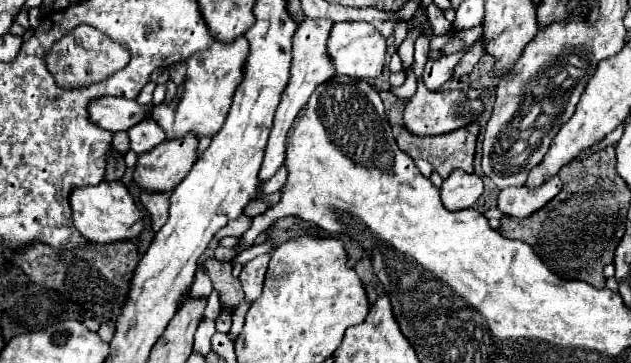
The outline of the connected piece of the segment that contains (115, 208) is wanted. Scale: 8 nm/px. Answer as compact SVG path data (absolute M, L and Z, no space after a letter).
M101 182L97 186L75 188L69 196L73 210L75 228L89 240L97 244L113 244L123 240L133 240L143 232L143 212L137 208L133 196L123 182Z

